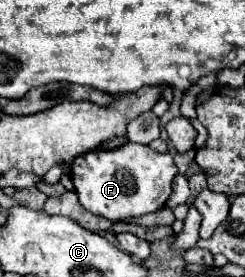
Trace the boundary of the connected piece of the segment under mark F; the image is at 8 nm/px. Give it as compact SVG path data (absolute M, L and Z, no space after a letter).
M126 143L116 149L96 149L80 155L70 165L70 179L80 203L94 215L110 221L140 217L162 209L172 193L172 179L178 173L170 153L158 153L148 145Z

